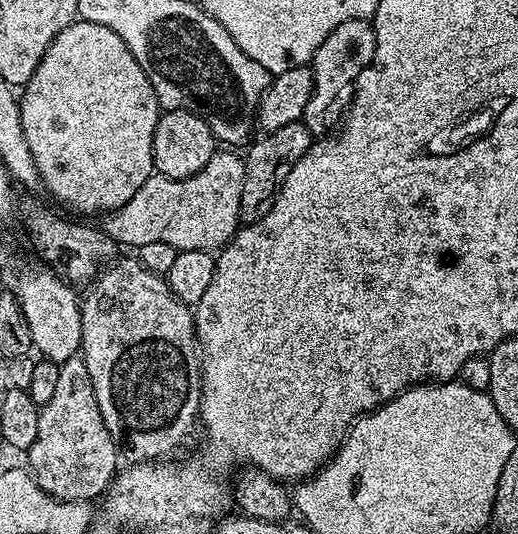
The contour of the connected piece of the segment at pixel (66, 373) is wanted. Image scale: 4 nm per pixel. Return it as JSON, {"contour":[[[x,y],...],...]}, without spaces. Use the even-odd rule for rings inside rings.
{"contour":[[[81,356],[65,360],[59,368],[54,396],[39,411],[37,440],[25,454],[35,483],[59,502],[94,503],[95,497],[106,495],[117,473],[118,453],[114,436],[105,428],[85,360]]]}

